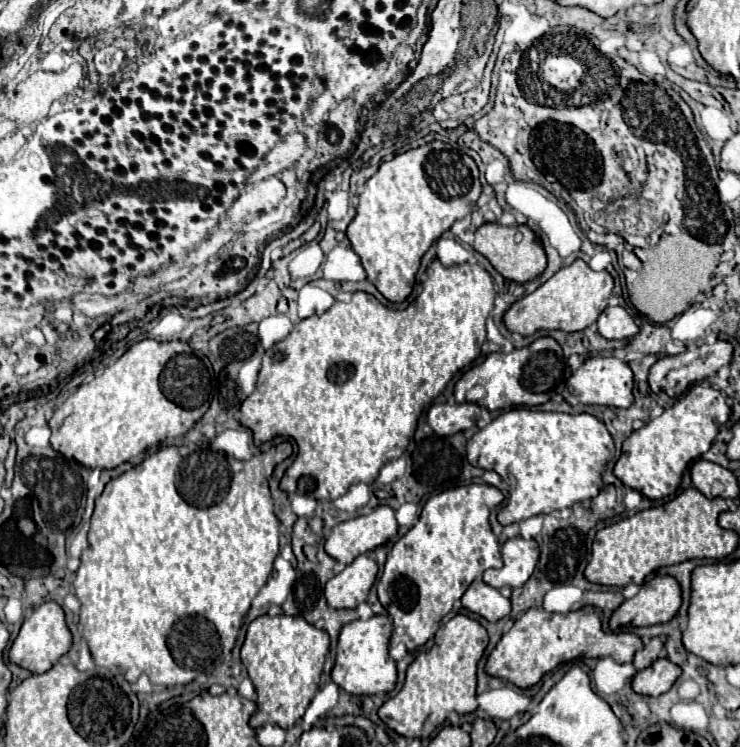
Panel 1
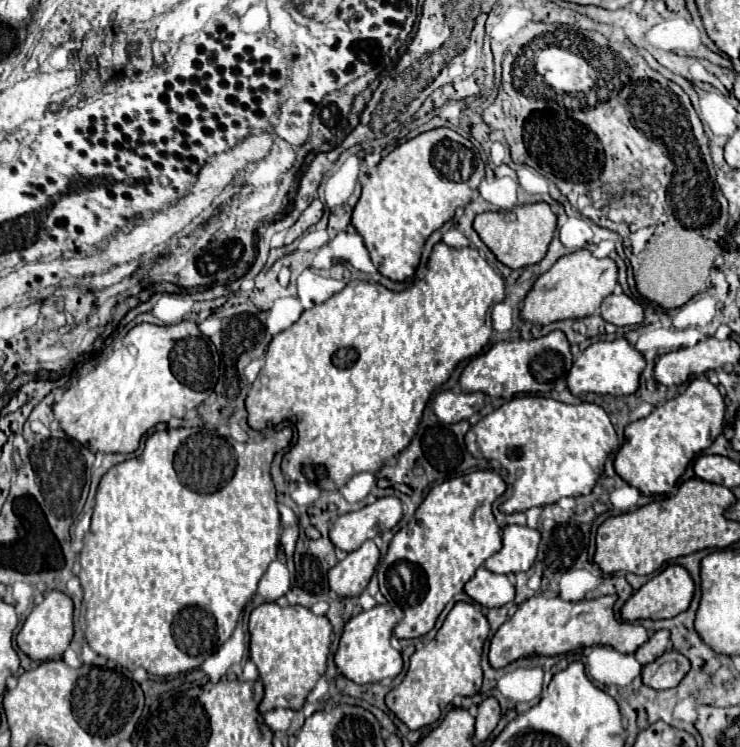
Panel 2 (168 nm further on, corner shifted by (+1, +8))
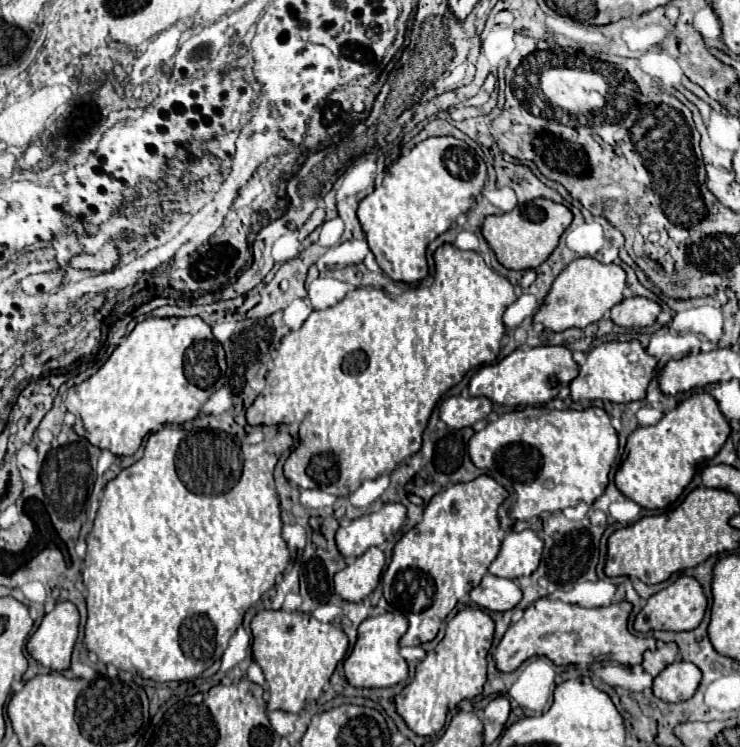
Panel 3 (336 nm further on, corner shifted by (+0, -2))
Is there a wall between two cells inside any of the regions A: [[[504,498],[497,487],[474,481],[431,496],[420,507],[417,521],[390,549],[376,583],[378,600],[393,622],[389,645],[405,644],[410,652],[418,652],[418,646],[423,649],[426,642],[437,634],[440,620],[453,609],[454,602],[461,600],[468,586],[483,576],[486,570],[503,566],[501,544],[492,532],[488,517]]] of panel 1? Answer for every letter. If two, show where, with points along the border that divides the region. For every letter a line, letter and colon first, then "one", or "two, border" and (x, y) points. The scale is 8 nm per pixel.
A: one

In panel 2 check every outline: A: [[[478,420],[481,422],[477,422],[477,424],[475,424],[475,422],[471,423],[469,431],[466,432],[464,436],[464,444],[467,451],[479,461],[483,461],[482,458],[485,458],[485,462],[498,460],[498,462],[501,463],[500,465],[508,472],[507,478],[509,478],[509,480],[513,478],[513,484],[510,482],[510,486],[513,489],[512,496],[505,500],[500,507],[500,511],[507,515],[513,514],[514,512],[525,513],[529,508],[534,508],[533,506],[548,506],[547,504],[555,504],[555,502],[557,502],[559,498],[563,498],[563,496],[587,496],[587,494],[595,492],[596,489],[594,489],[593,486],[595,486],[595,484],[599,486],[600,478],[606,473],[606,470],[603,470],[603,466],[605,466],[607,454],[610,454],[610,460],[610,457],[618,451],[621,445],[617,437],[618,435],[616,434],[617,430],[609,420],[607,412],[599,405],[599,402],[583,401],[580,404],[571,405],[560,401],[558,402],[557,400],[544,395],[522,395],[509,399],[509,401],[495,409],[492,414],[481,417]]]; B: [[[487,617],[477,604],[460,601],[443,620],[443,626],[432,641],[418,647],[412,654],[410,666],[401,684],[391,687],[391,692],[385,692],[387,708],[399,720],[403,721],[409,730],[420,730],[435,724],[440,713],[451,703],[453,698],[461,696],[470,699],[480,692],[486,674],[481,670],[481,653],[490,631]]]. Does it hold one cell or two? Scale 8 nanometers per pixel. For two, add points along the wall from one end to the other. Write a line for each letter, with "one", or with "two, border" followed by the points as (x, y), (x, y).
A: one
B: one

